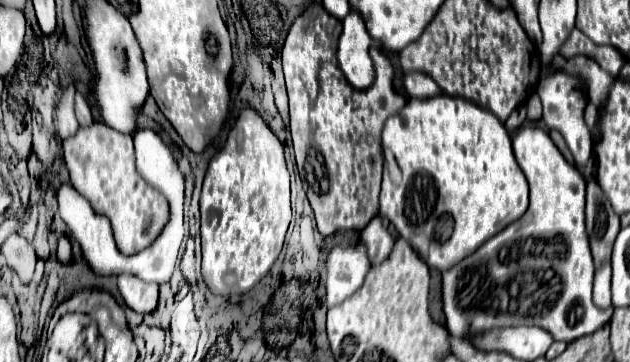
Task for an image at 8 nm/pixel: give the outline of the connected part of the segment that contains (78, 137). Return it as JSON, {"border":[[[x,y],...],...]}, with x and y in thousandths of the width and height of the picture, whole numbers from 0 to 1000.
{"border":[[[151,337],[141,354],[125,354],[119,376],[100,387],[100,436],[119,525],[144,558],[154,591],[173,597],[192,696],[221,696],[252,652],[256,630],[268,608],[268,569],[249,525],[233,503],[224,503],[224,486],[214,470],[208,370],[195,370],[163,337]]]}

